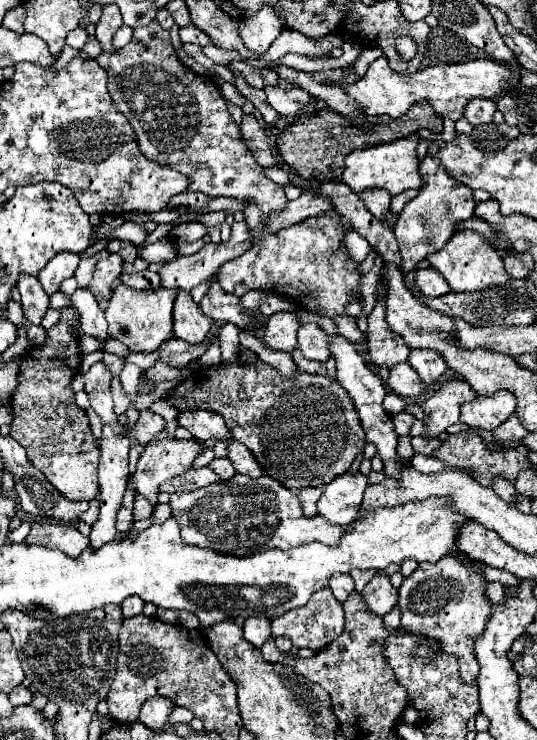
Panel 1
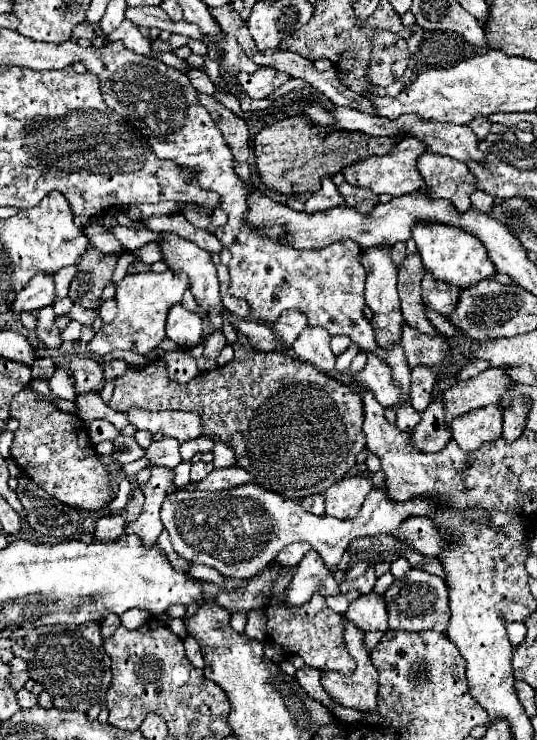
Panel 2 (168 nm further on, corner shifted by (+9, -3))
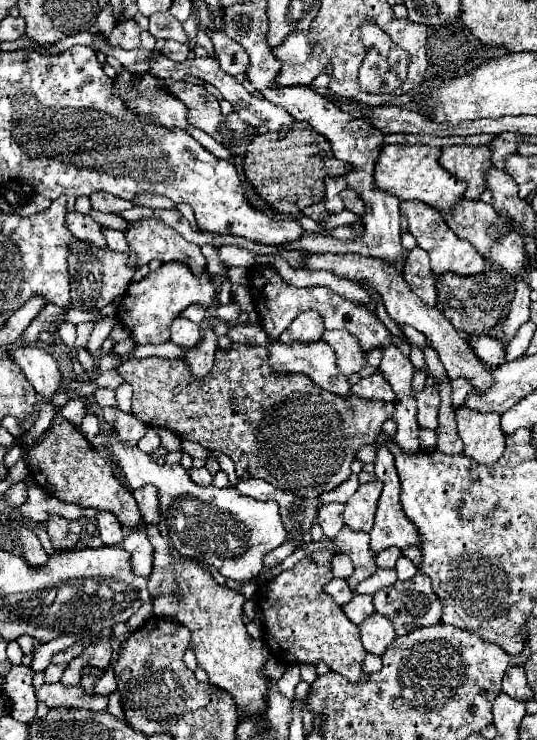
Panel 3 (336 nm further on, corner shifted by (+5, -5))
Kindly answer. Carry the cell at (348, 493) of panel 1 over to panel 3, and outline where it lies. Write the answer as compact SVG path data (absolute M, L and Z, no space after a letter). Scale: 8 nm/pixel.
M381 481L359 485L359 489L353 493L343 509L343 521L347 527L351 527L353 531L371 531L381 487Z

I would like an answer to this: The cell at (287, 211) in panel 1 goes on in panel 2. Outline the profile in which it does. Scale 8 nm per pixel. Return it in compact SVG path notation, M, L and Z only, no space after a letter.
M323 177L321 179L321 189L317 193L313 193L305 207L307 207L307 213L323 213L331 207L337 207L337 205L343 205L343 197L337 193L337 187L335 183L331 181L331 177Z

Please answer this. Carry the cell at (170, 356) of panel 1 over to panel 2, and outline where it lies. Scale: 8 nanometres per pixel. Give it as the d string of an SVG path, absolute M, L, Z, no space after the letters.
M217 329L217 331L215 331L215 333L211 333L211 335L207 337L207 341L205 341L205 357L217 359L219 351L221 351L225 345L227 345L227 339L225 339L223 331L221 331L221 329Z

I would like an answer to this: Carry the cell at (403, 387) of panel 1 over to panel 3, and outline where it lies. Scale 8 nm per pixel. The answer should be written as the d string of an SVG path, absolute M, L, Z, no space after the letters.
M375 371L373 375L357 381L351 385L351 393L357 395L357 397L363 397L363 399L381 399L381 401L395 401L397 395L393 393L391 385L387 383L385 375L381 371Z

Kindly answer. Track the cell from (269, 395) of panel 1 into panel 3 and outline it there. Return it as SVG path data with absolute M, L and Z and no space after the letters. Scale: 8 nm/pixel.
M235 343L229 351L217 349L215 365L203 379L191 377L183 359L163 357L129 359L117 371L133 387L133 415L137 419L153 427L167 427L181 439L197 441L205 449L223 451L235 463L237 477L259 477L301 497L319 497L347 481L357 451L375 443L383 421L393 415L393 403L367 401L357 395L333 395L315 387L307 375L275 373L267 363L267 349L253 345Z

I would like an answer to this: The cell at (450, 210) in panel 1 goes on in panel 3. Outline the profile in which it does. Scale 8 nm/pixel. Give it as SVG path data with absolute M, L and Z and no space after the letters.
M451 145L443 147L439 165L459 181L467 183L465 199L477 201L485 191L483 173L491 167L491 151L487 145Z

